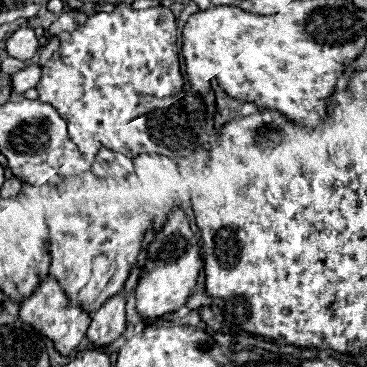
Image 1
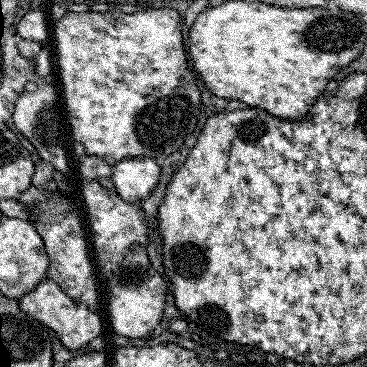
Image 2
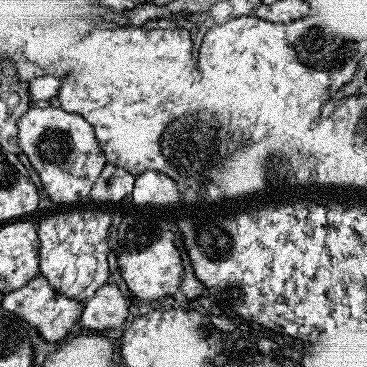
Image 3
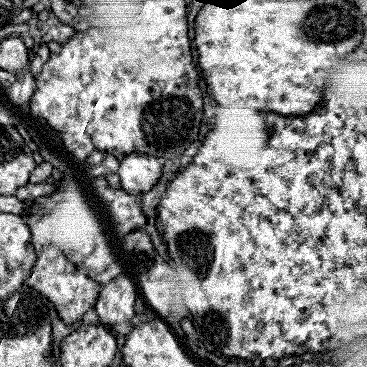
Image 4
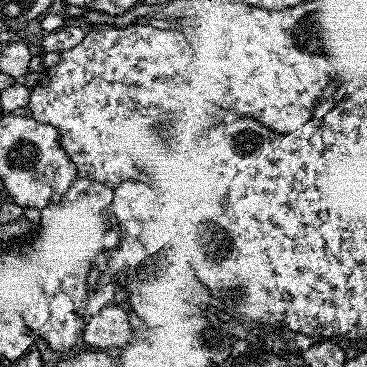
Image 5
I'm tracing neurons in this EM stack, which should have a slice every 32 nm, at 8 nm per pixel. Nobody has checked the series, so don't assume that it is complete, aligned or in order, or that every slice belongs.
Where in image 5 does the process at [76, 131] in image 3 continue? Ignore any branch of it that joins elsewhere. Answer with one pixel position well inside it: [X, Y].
[28, 155]

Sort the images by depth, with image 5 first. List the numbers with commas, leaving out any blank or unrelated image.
5, 3, 1, 4, 2

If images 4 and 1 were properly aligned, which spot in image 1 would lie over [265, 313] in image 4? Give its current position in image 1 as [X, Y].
[290, 300]

